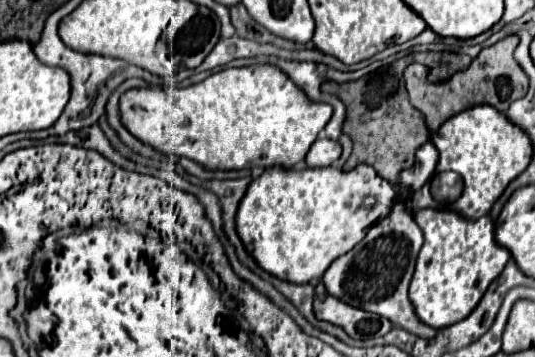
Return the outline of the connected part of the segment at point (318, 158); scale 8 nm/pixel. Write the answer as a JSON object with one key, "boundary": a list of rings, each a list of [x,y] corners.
{"boundary":[[[321,137],[311,145],[305,163],[307,167],[329,167],[339,159],[339,155],[341,155],[341,145],[337,141]]]}

